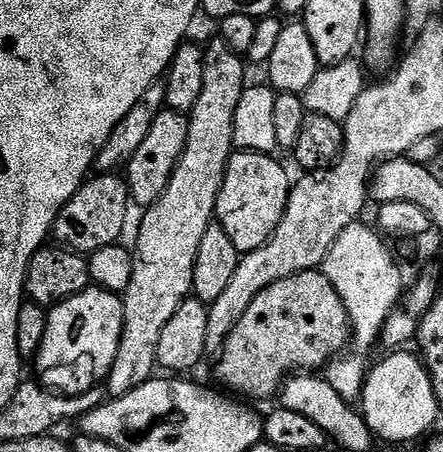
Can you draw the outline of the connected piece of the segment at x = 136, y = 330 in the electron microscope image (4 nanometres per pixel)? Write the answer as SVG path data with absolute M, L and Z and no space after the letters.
M223 41L207 44L204 52L206 70L202 77L202 93L198 96L198 105L188 115L188 136L186 149L170 177L170 185L154 201L154 205L143 212L144 220L140 223L140 232L136 235L134 246L134 277L130 277L130 285L122 293L124 305L124 324L122 337L118 341L118 353L114 357L114 365L106 380L106 391L115 397L130 393L147 379L153 378L158 364L158 341L162 341L162 329L170 322L170 317L178 313L178 305L192 295L194 281L194 261L198 261L198 245L202 245L202 237L206 229L214 222L216 198L222 189L224 174L228 168L230 157L234 153L234 113L238 113L238 101L242 101L242 93L246 86L244 67L246 63L241 56L230 50Z

